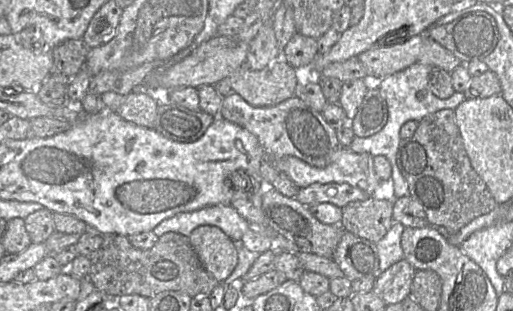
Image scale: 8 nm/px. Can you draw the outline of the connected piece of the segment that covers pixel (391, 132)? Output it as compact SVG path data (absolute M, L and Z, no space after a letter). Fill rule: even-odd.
M415 63L409 67L388 75L374 83L376 86L368 88L355 117L350 120L350 127L355 136L349 149L355 153L368 153L371 156L383 155L392 168L391 179L394 181L394 192L397 198L410 195L408 184L402 176L397 163L396 153L400 142L400 128L409 121L419 122L426 115L441 109L454 110L466 100L463 92L455 91L449 98L443 99L435 96L428 89L429 72L431 67Z

